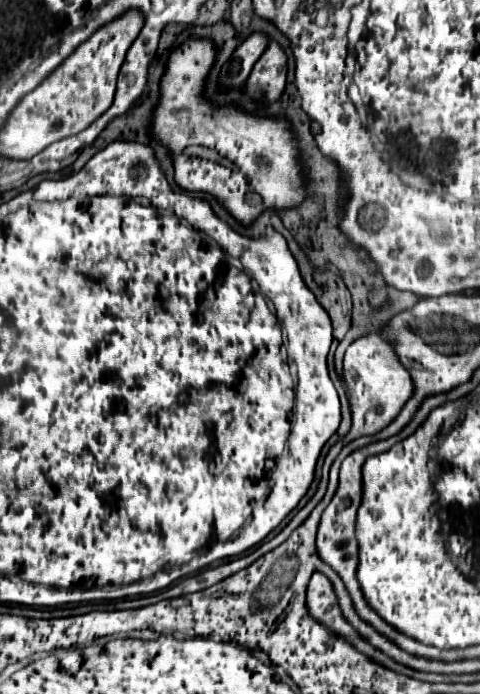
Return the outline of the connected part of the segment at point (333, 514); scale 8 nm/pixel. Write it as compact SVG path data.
M441 393L441 395L435 395L435 397L429 397L423 401L417 417L413 419L413 423L409 423L399 435L395 437L389 437L385 441L379 441L379 443L371 443L367 447L361 447L357 451L353 451L341 465L341 473L339 473L339 487L337 487L337 493L335 497L331 499L329 507L325 509L323 517L321 517L321 523L319 523L319 533L317 533L317 551L319 551L319 557L329 563L339 575L341 579L345 581L349 593L351 593L351 599L355 603L355 609L357 613L367 621L371 623L379 633L387 633L387 629L391 629L391 625L387 625L387 621L383 621L379 615L375 615L375 611L367 605L367 601L363 601L363 591L359 589L359 581L355 581L355 569L359 565L359 545L355 545L355 509L359 509L359 501L361 501L361 495L363 495L363 477L361 477L361 467L363 467L363 461L371 455L379 455L387 449L391 449L391 445L399 443L403 437L409 437L425 419L427 415L431 413L431 409L437 409L439 405L445 405L447 399L445 399L447 393Z

